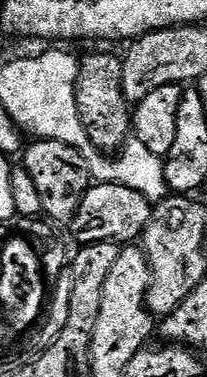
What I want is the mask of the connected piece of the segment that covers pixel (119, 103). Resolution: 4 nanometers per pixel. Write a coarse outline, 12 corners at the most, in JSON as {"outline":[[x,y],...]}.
{"outline":[[79,59],[77,110],[101,152],[133,129],[121,59]]}

